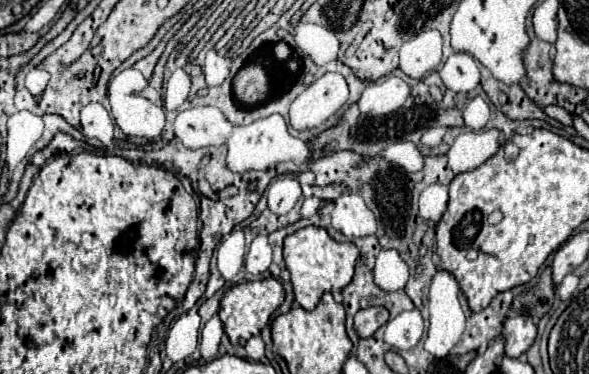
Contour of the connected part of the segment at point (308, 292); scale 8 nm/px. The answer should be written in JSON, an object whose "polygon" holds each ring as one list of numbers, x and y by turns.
{"polygon":[[307,226,289,234,285,238,283,254,285,254,287,270,291,272,295,300,305,310,313,310,319,298,323,296,323,292,343,290,351,282,353,268,359,258,359,250,353,242,335,242,325,228,317,228,317,226]]}

